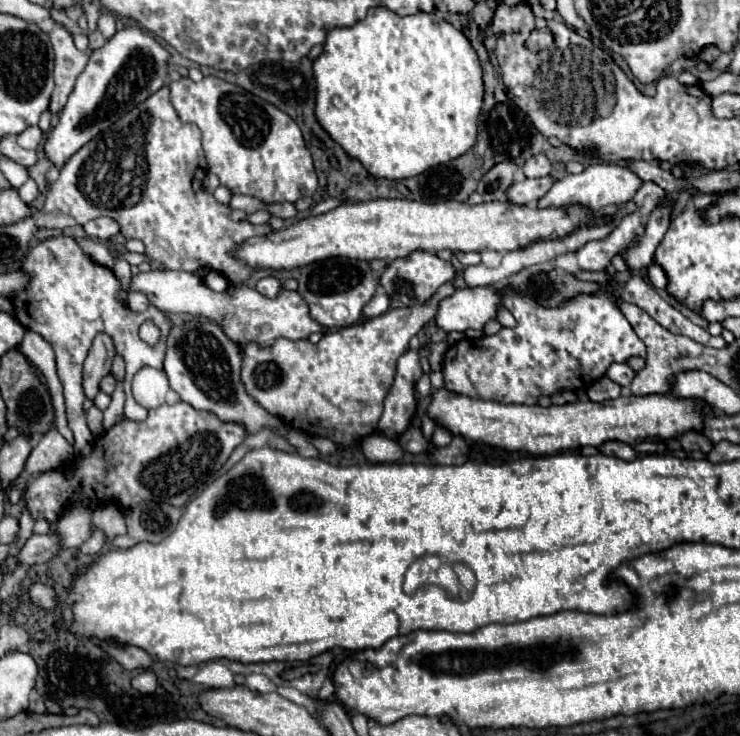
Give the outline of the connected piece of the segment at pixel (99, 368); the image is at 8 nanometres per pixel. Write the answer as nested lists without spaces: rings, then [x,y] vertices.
[[[97,334],[89,350],[89,362],[85,362],[85,396],[95,398],[99,392],[99,380],[111,372],[115,358],[115,344],[109,334]]]

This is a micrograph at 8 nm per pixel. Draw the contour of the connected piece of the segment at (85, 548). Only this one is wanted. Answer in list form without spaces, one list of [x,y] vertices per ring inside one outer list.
[[[91,530],[91,536],[89,536],[89,540],[85,540],[83,544],[81,544],[81,552],[83,554],[91,554],[91,556],[95,556],[95,554],[99,554],[99,550],[103,548],[103,544],[107,542],[107,538],[105,538],[105,534],[101,532],[101,530]]]

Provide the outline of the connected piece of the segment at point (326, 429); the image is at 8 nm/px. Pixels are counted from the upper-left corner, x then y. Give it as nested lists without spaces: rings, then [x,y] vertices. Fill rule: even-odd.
[[[447,282],[423,304],[395,308],[367,322],[329,332],[321,338],[319,344],[311,344],[309,340],[293,342],[287,338],[275,340],[275,344],[269,348],[263,348],[259,344],[247,344],[243,348],[241,364],[241,380],[245,384],[245,392],[249,392],[249,396],[253,396],[253,400],[257,400],[271,416],[281,418],[293,430],[301,430],[305,434],[319,434],[331,438],[335,444],[351,446],[377,430],[377,420],[383,412],[383,400],[395,378],[397,358],[409,348],[411,336],[415,336],[435,316],[439,300],[451,296],[453,292],[455,288],[451,286],[451,282]]]

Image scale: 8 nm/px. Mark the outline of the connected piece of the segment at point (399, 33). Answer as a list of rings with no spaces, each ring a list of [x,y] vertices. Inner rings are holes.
[[[369,8],[367,16],[359,20],[357,24],[349,28],[333,28],[327,34],[325,46],[321,56],[313,62],[313,74],[315,74],[315,84],[317,84],[317,106],[315,106],[315,116],[319,124],[329,132],[329,136],[345,148],[345,152],[353,158],[357,158],[371,176],[375,178],[389,178],[389,180],[401,180],[401,178],[411,178],[419,176],[427,168],[433,168],[437,164],[447,164],[453,158],[459,158],[465,154],[477,138],[477,120],[483,104],[483,80],[481,80],[481,66],[479,58],[469,44],[469,40],[459,32],[453,24],[447,20],[439,18],[437,14],[427,14],[427,12],[417,12],[411,16],[399,16],[387,8]]]

